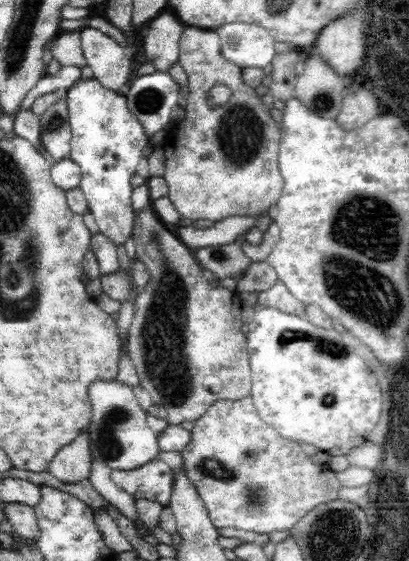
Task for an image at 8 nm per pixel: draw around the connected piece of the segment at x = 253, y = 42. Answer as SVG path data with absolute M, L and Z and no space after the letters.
M235 21L214 31L221 39L222 56L241 69L264 69L276 56L274 38L262 26Z

